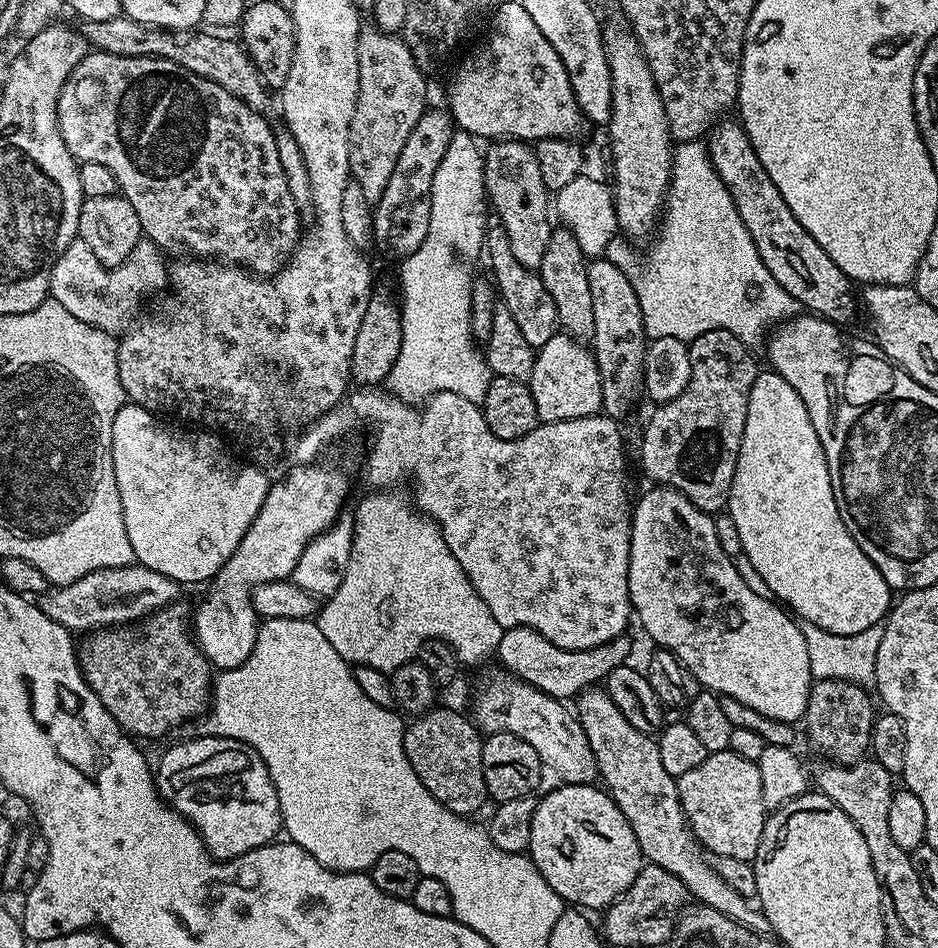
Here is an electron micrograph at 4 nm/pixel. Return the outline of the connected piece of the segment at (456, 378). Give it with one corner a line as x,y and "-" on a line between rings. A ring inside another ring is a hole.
453,131
446,154
434,170
429,233
422,246
405,256
400,264
400,292
404,295
400,310
402,346
387,376
386,388
391,395
406,404
423,402
436,392
449,392
462,394
462,398
470,398
470,402
483,405
493,378
485,353
476,349
479,348
477,341
472,339
470,294
474,273
464,265
464,260
474,259
479,252
481,255
486,229
490,224
490,205
484,190
484,152
476,144
479,144
477,137
469,132

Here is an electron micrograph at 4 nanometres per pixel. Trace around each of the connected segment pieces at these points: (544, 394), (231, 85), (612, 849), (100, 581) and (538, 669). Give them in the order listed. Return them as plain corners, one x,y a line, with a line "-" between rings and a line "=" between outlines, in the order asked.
560,330
539,348
532,376
527,380
534,406
541,421
557,424
574,418
597,415
603,409
602,378
598,374
596,354
587,343
=
123,14
109,20
85,20
78,30
97,52
109,52
119,56
159,56
161,60
173,60
202,78
218,82
239,100
246,102
246,106
250,106
255,112
263,113
268,104
270,90
264,85
264,79
258,74
254,62
244,51
243,43
235,39
227,40
224,37
227,35
217,34
212,30
192,30
187,34
169,32
163,28
151,28
148,24
140,24
=
565,784
536,801
527,855
565,905
604,910
620,899
646,864
630,822
603,787
=
133,562
121,568
94,570
69,584
61,584
43,593
38,603
42,614
54,618
73,634
115,626
128,626
143,621
159,608
167,608
181,599
182,585
158,570
150,570
144,564
=
514,626
504,629
502,642
498,642
495,655
500,656
500,664
505,668
505,673
514,674
517,679
524,680
558,701
568,702
579,697
587,688
607,681
609,674
618,670
618,666
629,663
628,655
632,652
632,644
628,639
627,635
622,635
602,646
571,652
554,646
554,642
542,638
542,634
532,628

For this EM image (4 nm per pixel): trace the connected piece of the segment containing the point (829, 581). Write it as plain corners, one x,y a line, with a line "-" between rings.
761,371
750,390
746,426
726,512
734,518
734,526
738,526
742,554
750,558
754,570
762,574
769,593
800,620
814,622
814,626
822,626
822,630
830,630
830,634
849,636
862,634
862,630
870,630
870,626
887,617
894,603
894,590
886,578
882,578
878,566
866,558
862,546
854,542
850,530
846,530
846,522
842,522
842,514
838,514
826,454
822,442
818,442
814,422
810,422
798,390
777,372

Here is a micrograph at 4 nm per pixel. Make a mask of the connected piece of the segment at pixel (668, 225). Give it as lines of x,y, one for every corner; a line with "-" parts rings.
689,140
675,145
672,153
672,180
668,184
666,207
659,228
660,237
653,242
645,260
636,256
635,250
628,245
631,243
624,238
612,239
606,251
606,259
614,262
614,266
618,266
618,270
630,278
638,294
644,334
648,340
669,336
691,342
702,334
710,334
710,330
730,330
734,338
741,340
747,348
756,350
759,344
761,347
765,343
773,329
797,315
796,300
790,298
790,294
778,286
774,274
766,270
754,246
754,238
750,238
750,230
746,230
738,214
738,206
734,206
734,198
730,198
730,190
712,163
707,143

